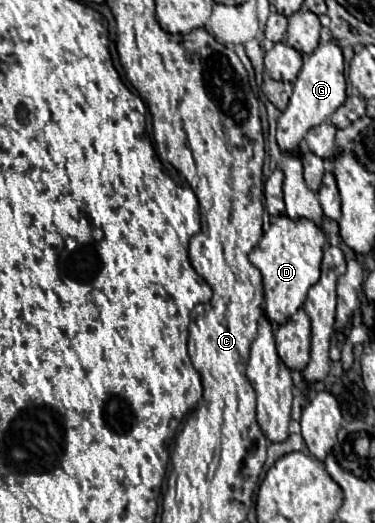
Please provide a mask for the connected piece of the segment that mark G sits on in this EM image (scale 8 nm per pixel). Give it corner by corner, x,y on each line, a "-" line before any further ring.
330,39
328,43
320,43
312,55
304,57
304,65
294,83
294,93
290,97
290,103
278,119
278,129
276,129
278,147
284,153
300,157
300,143
306,137
308,129
314,125
326,123
330,115
344,103
344,99
346,99
344,59
342,59
340,47

